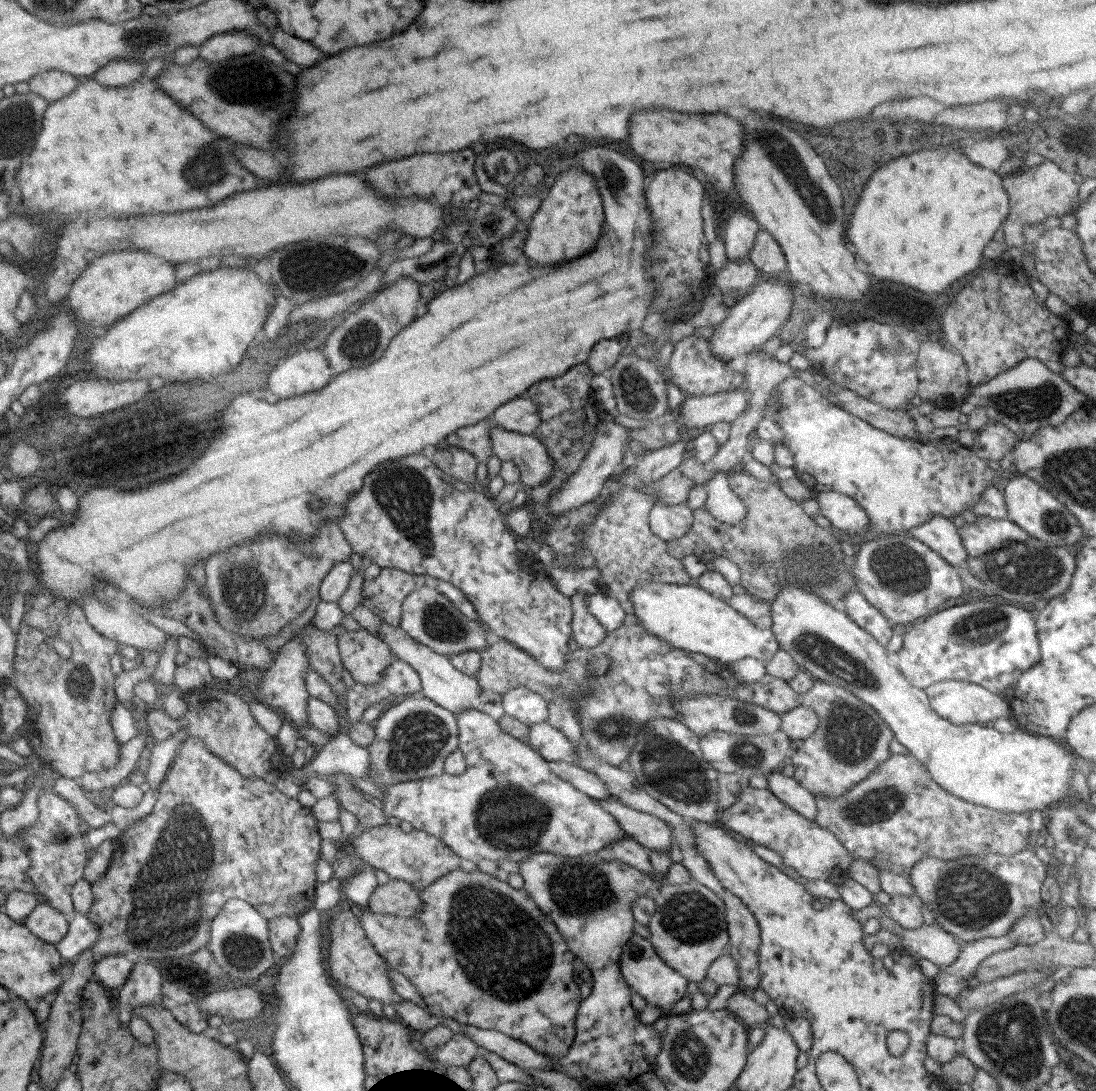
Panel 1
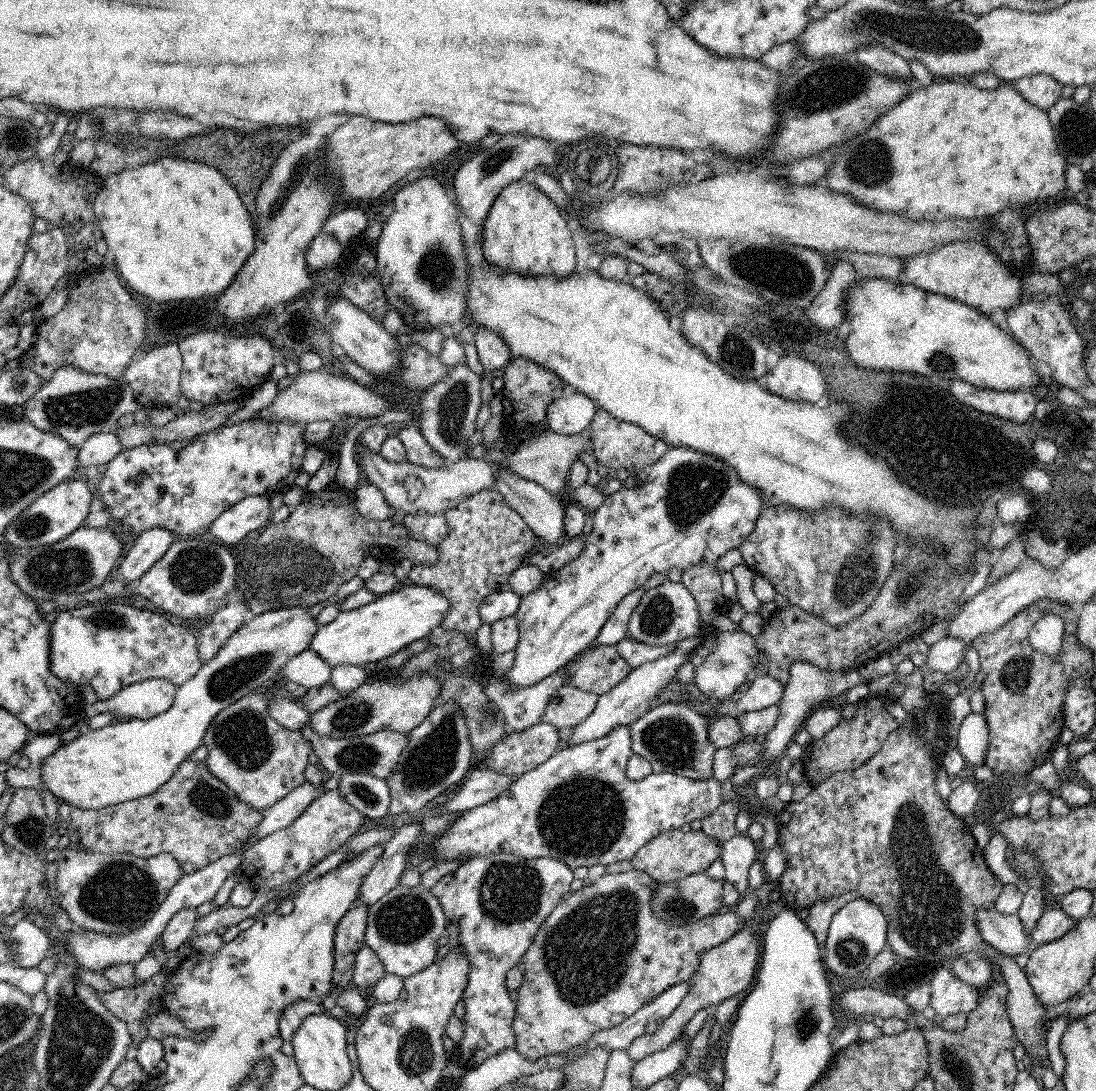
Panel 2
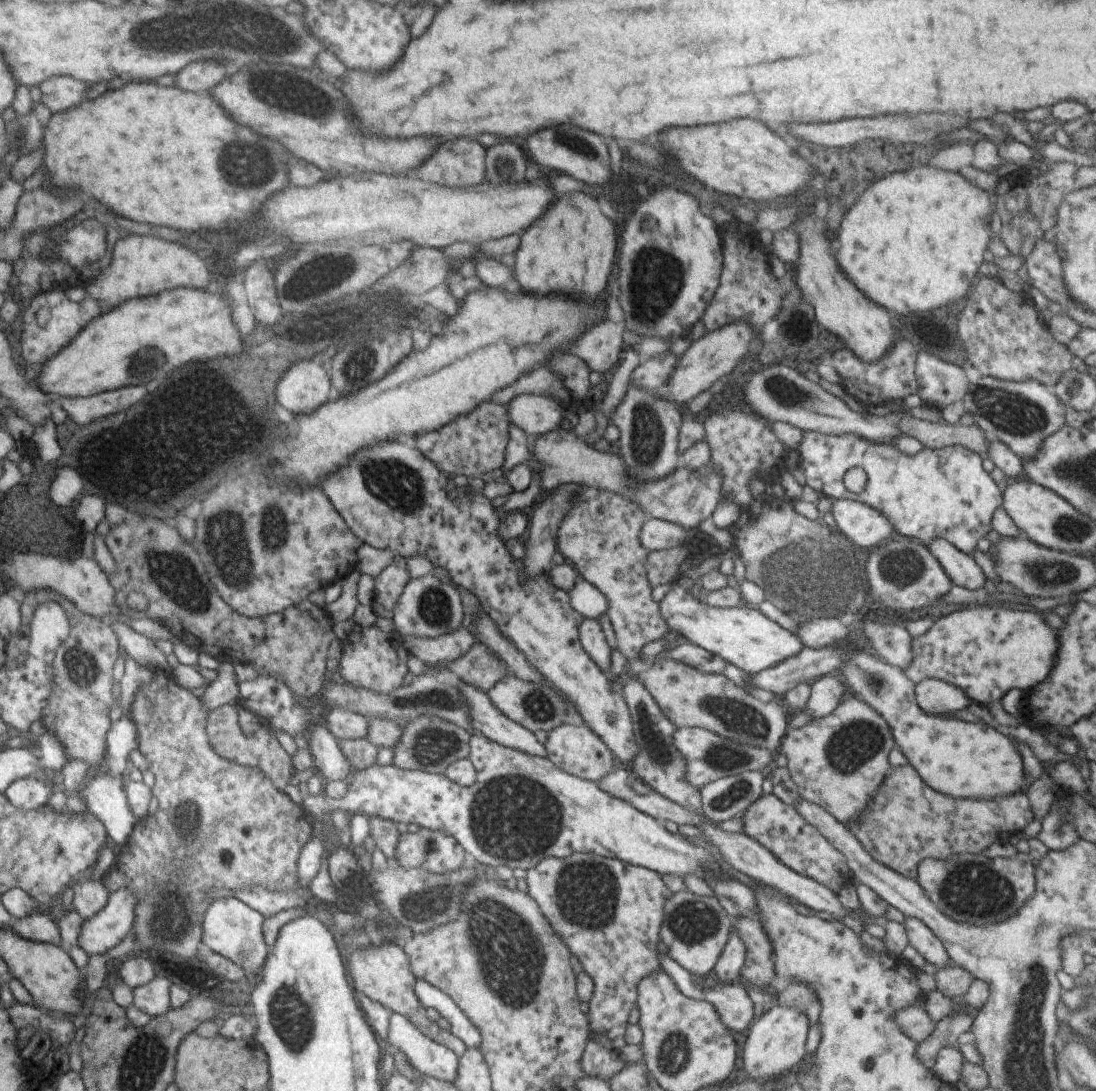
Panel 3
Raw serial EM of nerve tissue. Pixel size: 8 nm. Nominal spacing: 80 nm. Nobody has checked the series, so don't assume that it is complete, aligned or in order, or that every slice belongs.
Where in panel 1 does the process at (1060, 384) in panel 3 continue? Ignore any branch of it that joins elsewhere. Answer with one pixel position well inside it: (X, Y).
(1090, 381)

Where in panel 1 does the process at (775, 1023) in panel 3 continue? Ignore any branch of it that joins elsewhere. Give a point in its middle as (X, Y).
(770, 1068)

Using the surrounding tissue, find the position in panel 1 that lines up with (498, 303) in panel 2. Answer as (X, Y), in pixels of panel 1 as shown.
(597, 303)

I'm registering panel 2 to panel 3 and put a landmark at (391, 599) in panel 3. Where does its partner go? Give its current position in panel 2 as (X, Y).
(704, 599)

